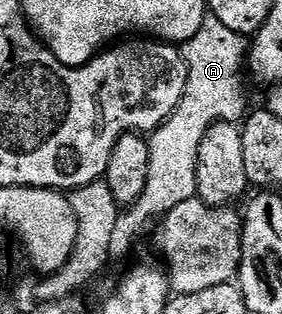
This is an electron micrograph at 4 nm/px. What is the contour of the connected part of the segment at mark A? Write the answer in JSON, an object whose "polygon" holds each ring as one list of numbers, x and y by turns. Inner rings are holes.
{"polygon":[[209,17,199,33,183,44,183,54,189,67,187,89,168,121,152,132,147,189,128,209,120,212,111,238,110,260,127,258,141,235,152,229,153,219,160,220,171,209,196,196,199,147,203,145,203,137,215,123,240,124,250,110,249,99,241,88,241,66,247,63,246,36,227,29,223,21]]}

